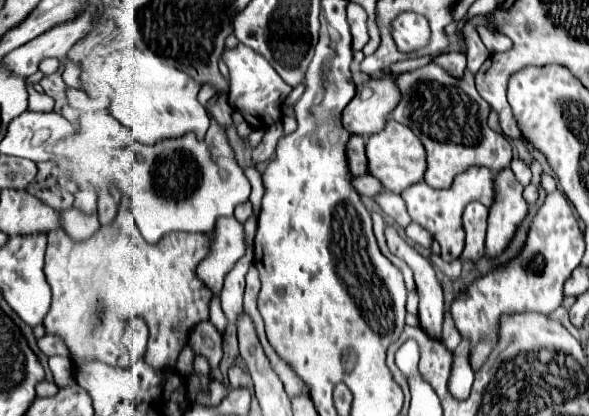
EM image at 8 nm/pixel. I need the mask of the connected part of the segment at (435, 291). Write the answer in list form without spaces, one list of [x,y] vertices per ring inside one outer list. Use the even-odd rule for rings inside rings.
[[[387,226],[385,236],[387,236],[389,250],[395,256],[403,258],[413,270],[417,292],[419,292],[419,320],[421,320],[423,332],[429,334],[431,338],[441,338],[445,300],[443,300],[443,290],[441,290],[441,284],[439,284],[439,280],[435,276],[433,266],[413,246],[409,246],[397,234],[395,228]]]

